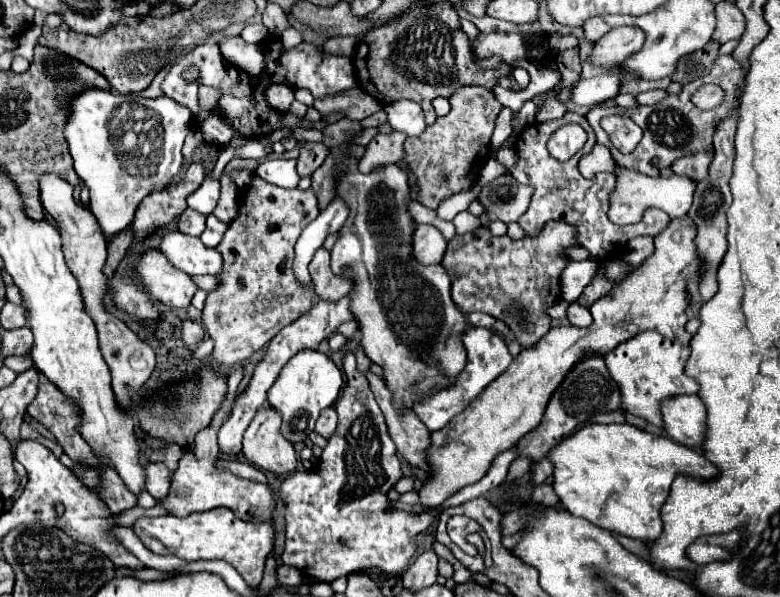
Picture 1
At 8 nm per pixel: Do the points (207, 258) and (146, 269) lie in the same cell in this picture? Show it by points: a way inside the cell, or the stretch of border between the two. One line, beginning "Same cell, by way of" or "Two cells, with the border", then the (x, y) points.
Two cells, with the border (159, 250), (176, 269), (191, 276)

